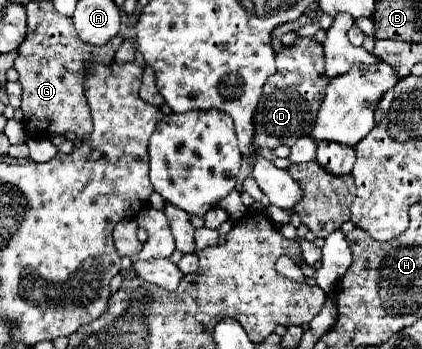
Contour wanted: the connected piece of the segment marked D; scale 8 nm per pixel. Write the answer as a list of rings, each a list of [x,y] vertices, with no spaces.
[[[311,37],[299,39],[295,45],[283,47],[283,51],[277,53],[277,73],[267,79],[255,113],[257,133],[253,143],[257,149],[275,149],[279,145],[293,147],[297,139],[311,133],[329,83],[329,77],[323,73],[323,61],[323,45]]]

